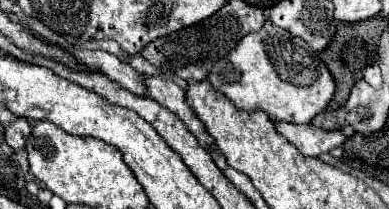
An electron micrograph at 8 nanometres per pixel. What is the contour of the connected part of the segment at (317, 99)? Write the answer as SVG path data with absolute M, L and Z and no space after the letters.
M270 20L258 32L244 36L228 56L220 58L206 80L238 110L264 110L272 122L292 124L310 124L326 108L336 88L316 52L304 40L272 26Z

